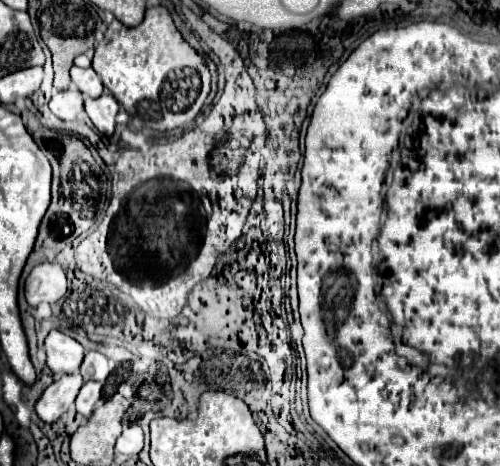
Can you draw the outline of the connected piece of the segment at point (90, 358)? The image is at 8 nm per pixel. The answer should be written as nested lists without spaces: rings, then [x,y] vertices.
[[[86,352],[84,354],[84,362],[80,366],[80,372],[82,372],[82,378],[84,380],[100,380],[104,382],[110,374],[110,368],[108,368],[108,358],[100,352]]]

